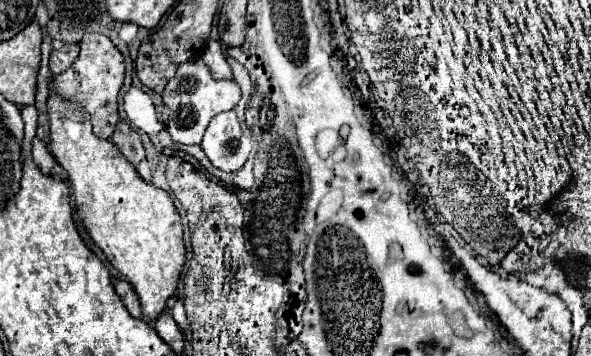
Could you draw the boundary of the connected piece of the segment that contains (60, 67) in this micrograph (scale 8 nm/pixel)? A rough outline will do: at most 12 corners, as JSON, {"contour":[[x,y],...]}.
{"contour":[[64,44],[50,54],[52,74],[66,72],[78,56],[78,44]]}

